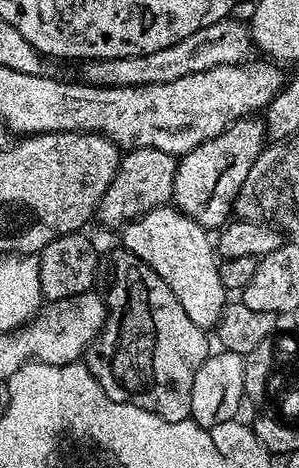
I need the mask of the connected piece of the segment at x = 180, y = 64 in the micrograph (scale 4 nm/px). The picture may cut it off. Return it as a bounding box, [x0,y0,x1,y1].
[80,17,251,87]

